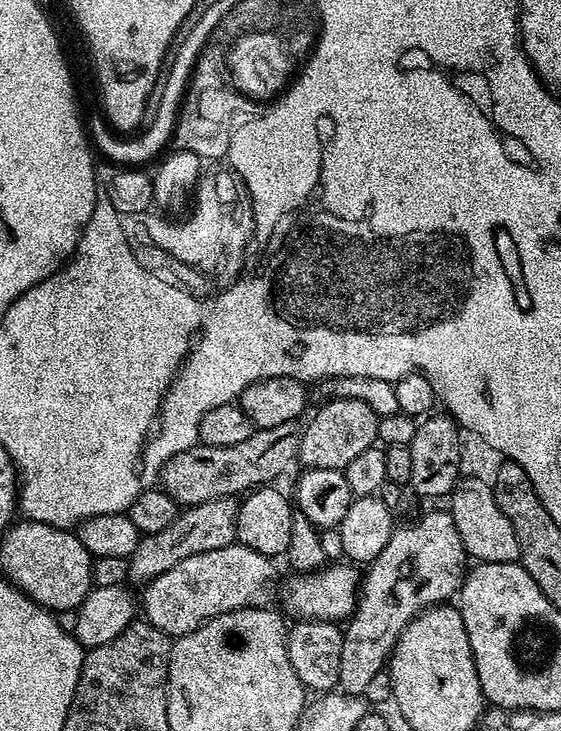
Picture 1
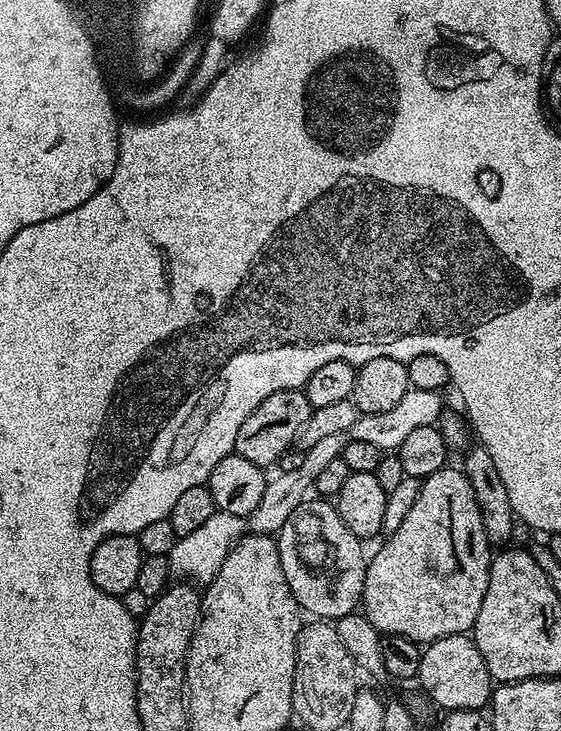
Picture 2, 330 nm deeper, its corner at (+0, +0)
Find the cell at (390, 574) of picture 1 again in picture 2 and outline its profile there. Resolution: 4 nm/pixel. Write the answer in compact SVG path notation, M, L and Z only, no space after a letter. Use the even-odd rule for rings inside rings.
M445 466L425 478L418 498L414 498L414 506L410 506L406 518L402 518L402 526L398 526L368 560L366 582L360 595L362 612L364 608L369 622L376 627L373 629L384 636L405 636L415 644L427 646L438 638L471 633L478 610L482 610L494 548L486 538L478 498L474 498L470 482L459 467L452 467Z

